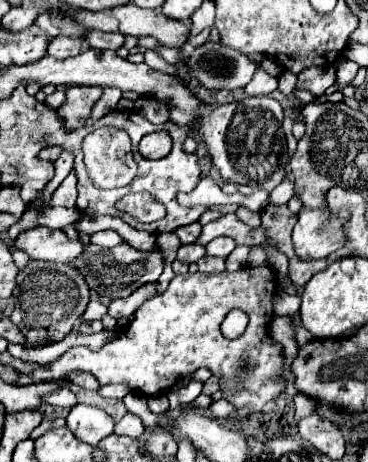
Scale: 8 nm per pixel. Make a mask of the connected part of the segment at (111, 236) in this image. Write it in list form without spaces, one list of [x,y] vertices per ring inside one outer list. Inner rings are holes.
[[[101,231],[101,233],[95,233],[95,235],[91,237],[91,241],[93,241],[95,245],[99,245],[99,247],[105,247],[105,249],[123,243],[121,235],[115,233],[115,231]]]

